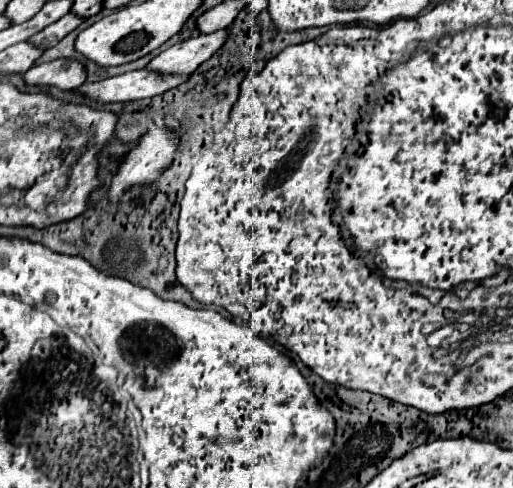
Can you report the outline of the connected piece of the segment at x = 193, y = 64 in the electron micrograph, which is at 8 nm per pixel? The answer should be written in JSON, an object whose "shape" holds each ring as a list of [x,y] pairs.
{"shape":[[[230,29],[202,33],[194,39],[172,45],[148,63],[148,69],[158,73],[194,73],[204,61],[208,61],[230,37]]]}

